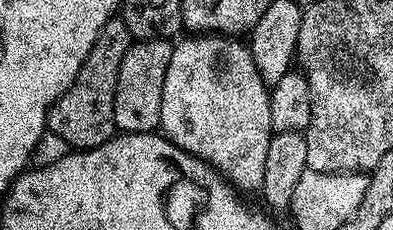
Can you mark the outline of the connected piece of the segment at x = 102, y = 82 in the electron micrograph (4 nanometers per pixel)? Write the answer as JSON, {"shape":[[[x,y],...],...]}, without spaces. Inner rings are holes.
{"shape":[[[111,18],[100,30],[72,86],[68,86],[66,93],[50,107],[49,131],[60,134],[60,138],[64,138],[64,142],[68,142],[71,149],[95,148],[116,135],[114,127],[116,78],[120,74],[120,62],[124,62],[124,54],[128,54],[131,43],[132,37],[126,23],[121,18]]]}

